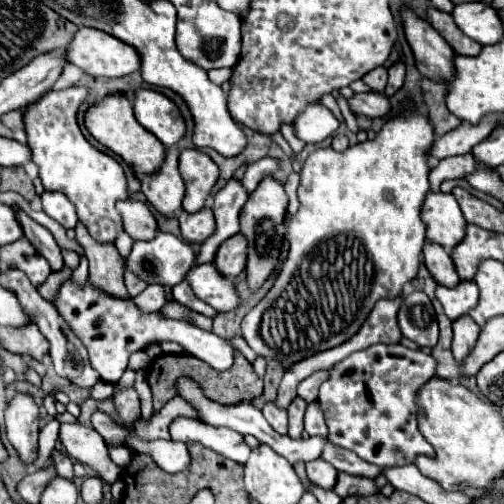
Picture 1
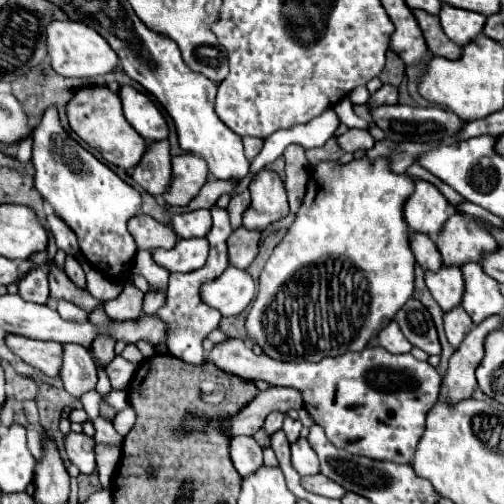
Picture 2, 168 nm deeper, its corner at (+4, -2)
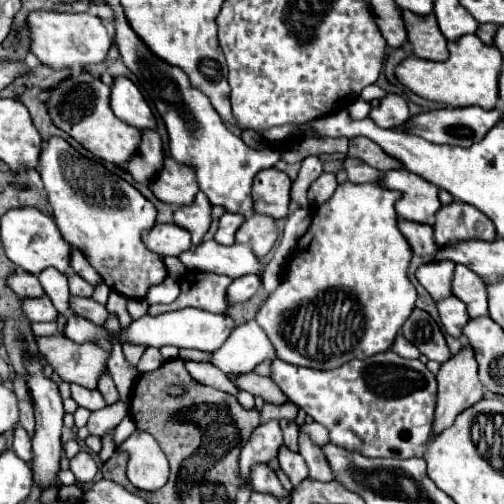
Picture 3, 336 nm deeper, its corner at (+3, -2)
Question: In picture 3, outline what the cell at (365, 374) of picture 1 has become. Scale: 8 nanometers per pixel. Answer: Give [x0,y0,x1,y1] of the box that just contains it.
[272,351,436,457]

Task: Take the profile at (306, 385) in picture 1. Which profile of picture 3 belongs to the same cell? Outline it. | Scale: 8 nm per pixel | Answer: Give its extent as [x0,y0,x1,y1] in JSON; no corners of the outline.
[260,403,298,423]

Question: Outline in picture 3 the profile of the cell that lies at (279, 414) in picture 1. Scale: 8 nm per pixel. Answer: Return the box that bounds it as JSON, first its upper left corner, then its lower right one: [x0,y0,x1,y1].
[278,447,308,487]

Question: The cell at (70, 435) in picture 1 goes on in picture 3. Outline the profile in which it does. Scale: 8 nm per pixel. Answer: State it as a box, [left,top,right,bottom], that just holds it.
[70,451,98,483]

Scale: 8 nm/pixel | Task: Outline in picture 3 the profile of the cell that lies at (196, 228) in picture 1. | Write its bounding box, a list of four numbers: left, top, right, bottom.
[174,193,212,245]

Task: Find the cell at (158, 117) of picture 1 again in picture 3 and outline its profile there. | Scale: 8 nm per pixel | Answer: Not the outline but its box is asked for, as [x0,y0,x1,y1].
[110,77,156,129]

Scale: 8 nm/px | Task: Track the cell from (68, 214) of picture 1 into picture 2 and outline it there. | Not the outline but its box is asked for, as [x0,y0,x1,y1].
[47,213,79,255]

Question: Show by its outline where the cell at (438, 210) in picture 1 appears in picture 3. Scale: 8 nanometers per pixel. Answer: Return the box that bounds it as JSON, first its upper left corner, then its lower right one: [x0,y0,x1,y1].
[378,169,440,223]

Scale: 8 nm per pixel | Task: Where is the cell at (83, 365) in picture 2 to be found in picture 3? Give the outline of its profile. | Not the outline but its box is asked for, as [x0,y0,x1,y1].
[72,385,106,411]

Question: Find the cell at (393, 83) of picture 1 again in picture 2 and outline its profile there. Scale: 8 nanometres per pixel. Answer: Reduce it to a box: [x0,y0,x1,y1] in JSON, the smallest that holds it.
[367,85,397,109]

